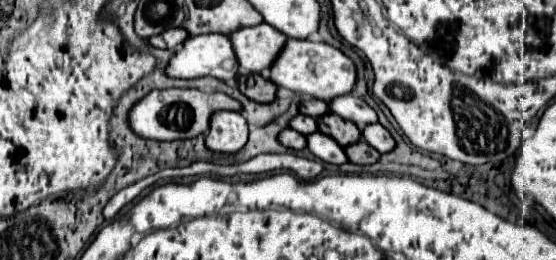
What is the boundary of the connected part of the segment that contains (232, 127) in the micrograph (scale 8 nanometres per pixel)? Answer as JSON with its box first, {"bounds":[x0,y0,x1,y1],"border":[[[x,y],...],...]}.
{"bounds":[206,111,248,153],"border":[[[218,111],[210,119],[206,147],[216,153],[236,153],[248,141],[248,123],[242,113]]]}

